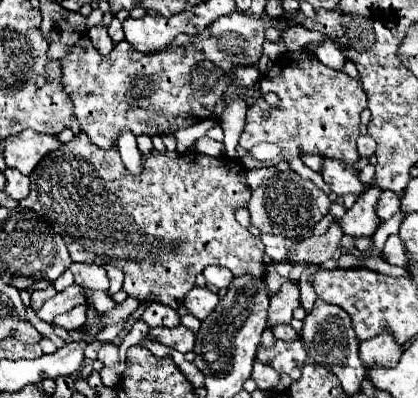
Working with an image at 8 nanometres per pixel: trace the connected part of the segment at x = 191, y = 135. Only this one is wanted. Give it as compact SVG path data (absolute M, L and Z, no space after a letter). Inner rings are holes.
M204 119L203 121L196 123L195 125L177 131L175 138L177 141L177 152L183 154L192 149L194 142L206 136L206 133L214 126L220 124L220 120Z

